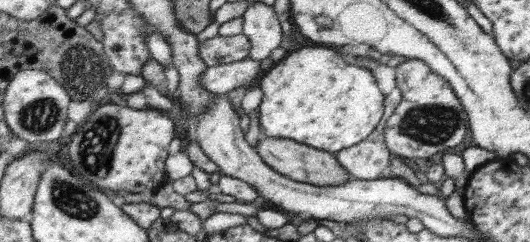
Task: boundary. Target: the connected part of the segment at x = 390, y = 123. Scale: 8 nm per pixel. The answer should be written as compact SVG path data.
M408 59L396 67L397 86L402 92L402 101L393 117L387 120L385 128L385 142L389 150L397 157L425 159L443 152L447 148L453 148L465 139L468 128L468 119L459 99L453 94L453 90L445 79L433 73L433 70L420 59Z

